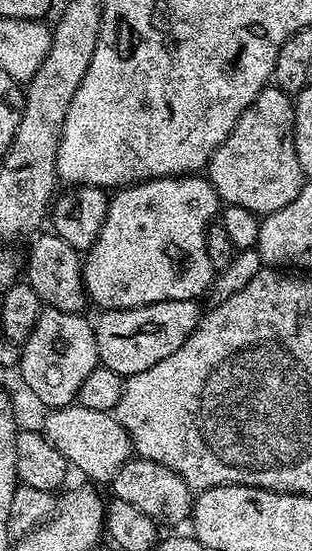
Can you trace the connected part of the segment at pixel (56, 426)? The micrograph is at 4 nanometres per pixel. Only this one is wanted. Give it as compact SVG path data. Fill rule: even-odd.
M80 404L61 406L58 410L49 410L45 416L43 427L45 439L55 448L59 448L61 455L69 462L74 471L82 470L94 483L108 483L117 475L117 470L123 463L128 462L133 454L133 445L129 434L117 422L116 413L95 408L83 408Z

